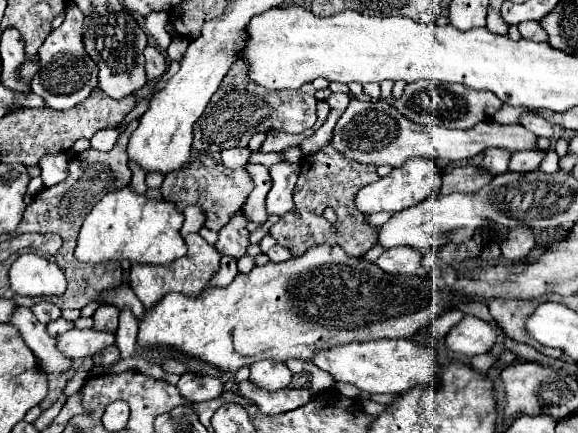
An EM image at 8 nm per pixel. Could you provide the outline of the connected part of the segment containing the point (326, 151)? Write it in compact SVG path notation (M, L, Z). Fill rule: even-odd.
M323 147L313 155L301 157L301 175L297 179L293 191L293 209L285 213L277 225L269 229L269 235L283 247L289 247L293 255L303 255L307 249L315 245L339 245L351 257L363 257L373 245L377 237L377 229L365 223L365 215L355 209L355 193L377 181L377 167L375 165L361 165L357 161L345 159L333 147ZM333 207L337 211L337 223L329 225L323 219L323 209Z

